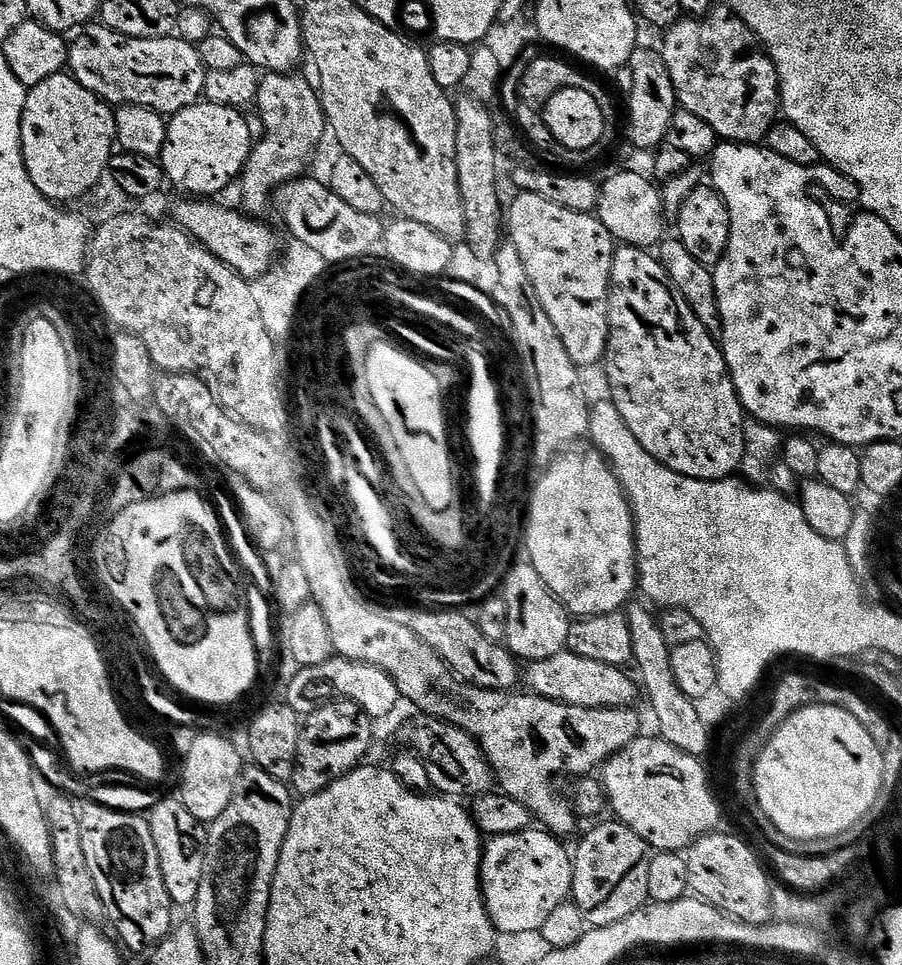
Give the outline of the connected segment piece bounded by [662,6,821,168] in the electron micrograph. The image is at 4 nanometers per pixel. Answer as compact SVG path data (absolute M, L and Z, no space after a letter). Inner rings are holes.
M713 7L708 16L703 19L681 18L672 28L663 33L664 61L666 70L670 70L670 78L674 82L676 99L679 107L690 114L698 114L710 130L714 130L721 141L734 144L759 145L760 140L768 131L766 146L772 152L807 168L817 167L821 163L817 147L810 142L806 134L785 120L772 127L776 116L781 115L780 75L776 69L776 61L768 56L767 50L743 20L737 18L731 7Z

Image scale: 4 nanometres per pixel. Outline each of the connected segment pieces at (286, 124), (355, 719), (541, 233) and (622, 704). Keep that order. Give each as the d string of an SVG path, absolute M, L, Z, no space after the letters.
M264 74L260 78L260 89L256 95L255 107L260 108L260 120L264 123L264 140L257 139L248 161L244 163L242 179L239 181L242 190L243 211L254 218L263 217L270 208L273 196L284 184L301 179L316 152L316 147L326 136L324 107L320 104L320 94L315 83L297 74Z
M333 700L331 704L325 704L308 715L300 730L296 765L290 781L295 795L303 798L318 794L335 780L361 767L372 748L372 728L374 721L349 700Z
M520 192L513 198L512 205L508 204L506 208L506 236L518 250L518 258L522 258L522 266L526 266L534 294L538 294L538 302L542 302L546 318L554 322L554 330L558 330L558 338L562 338L566 354L570 354L581 370L587 370L599 360L601 363L608 351L608 293L612 287L614 251L610 230L606 230L595 215L566 210L566 206L554 206L554 202L538 198L538 194Z
M570 651L559 652L550 658L533 660L526 668L526 684L533 693L547 700L553 700L559 704L569 704L570 706L582 706L583 708L632 708L635 700L642 696L641 689L637 681L627 676L624 668L606 666L606 662L594 662L590 658L582 658L578 654Z

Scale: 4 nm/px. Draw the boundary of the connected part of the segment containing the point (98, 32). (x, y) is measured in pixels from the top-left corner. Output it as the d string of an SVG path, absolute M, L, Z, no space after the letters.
M88 26L79 33L80 37L71 41L68 50L68 68L70 75L86 90L99 96L109 106L132 105L146 107L160 113L165 118L171 118L177 112L197 103L204 95L204 83L209 71L205 68L200 57L199 47L181 40L179 35L173 34L166 38L130 38L118 34L114 30L103 26Z

